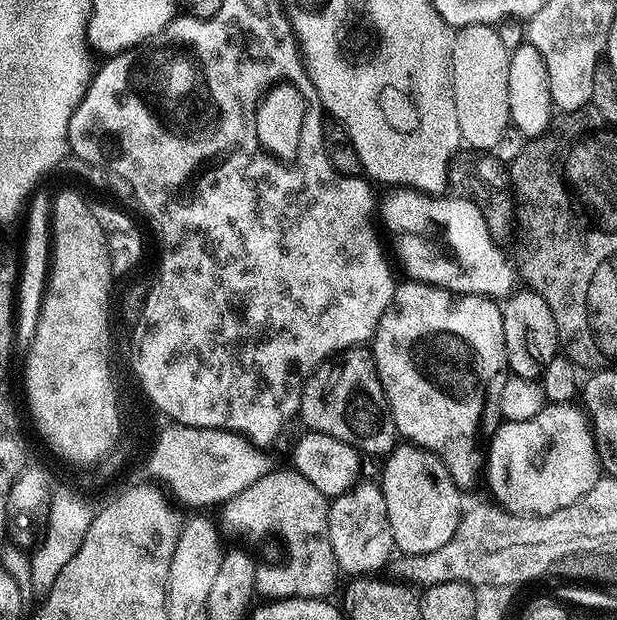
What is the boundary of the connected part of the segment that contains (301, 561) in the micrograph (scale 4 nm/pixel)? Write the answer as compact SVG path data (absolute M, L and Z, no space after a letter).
M275 467L260 482L252 482L236 498L226 501L221 509L222 516L226 519L226 524L230 528L235 528L238 532L251 532L254 536L266 536L266 541L262 544L262 556L258 560L256 570L256 589L263 592L263 597L272 600L287 600L289 596L296 598L326 598L334 588L334 579L340 576L340 569L332 542L328 534L328 510L330 500L304 478L304 474L294 471L293 467Z

